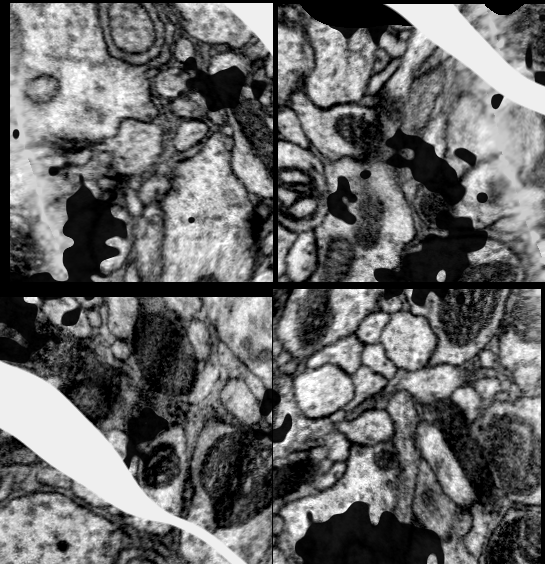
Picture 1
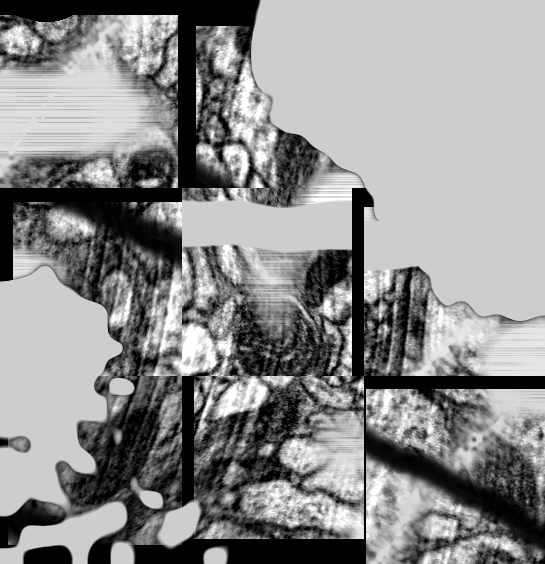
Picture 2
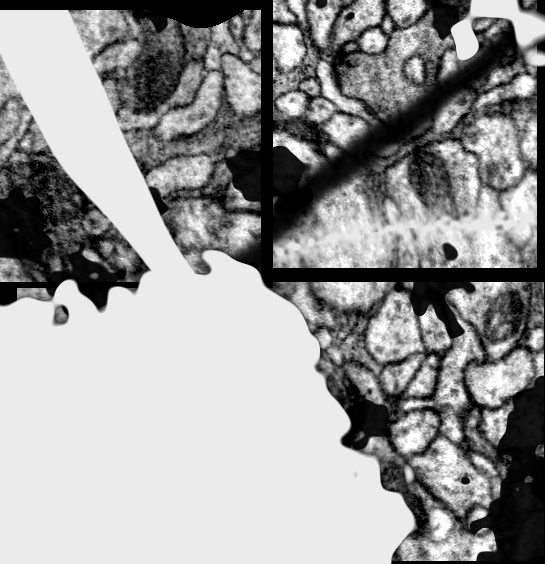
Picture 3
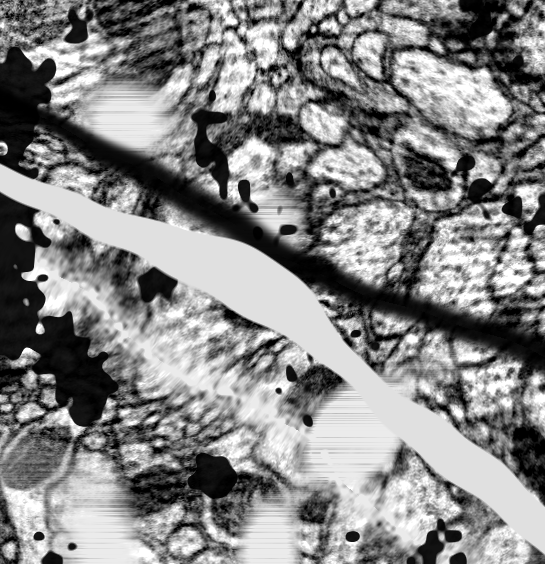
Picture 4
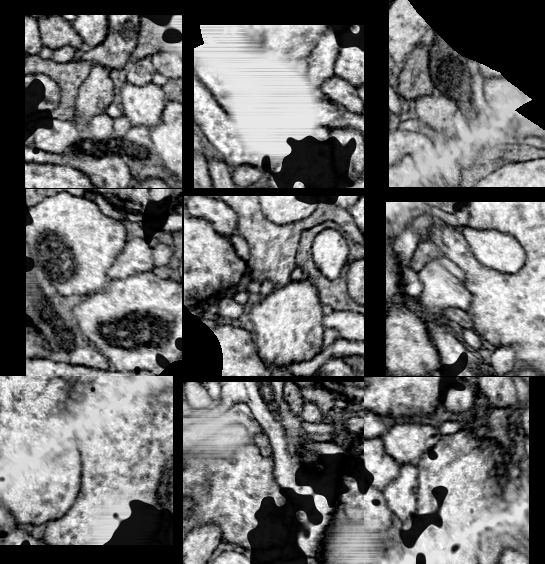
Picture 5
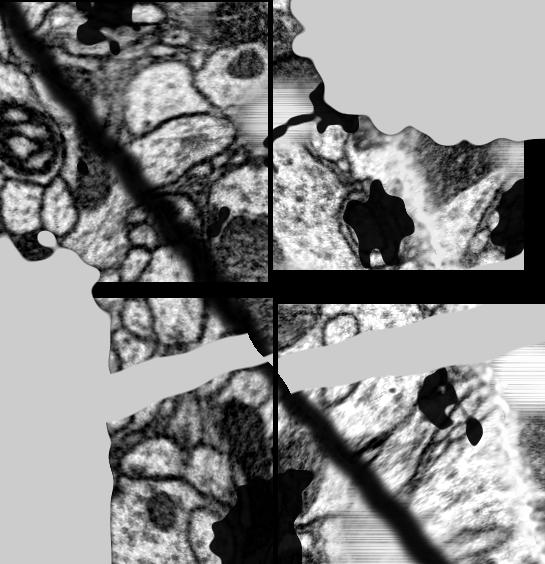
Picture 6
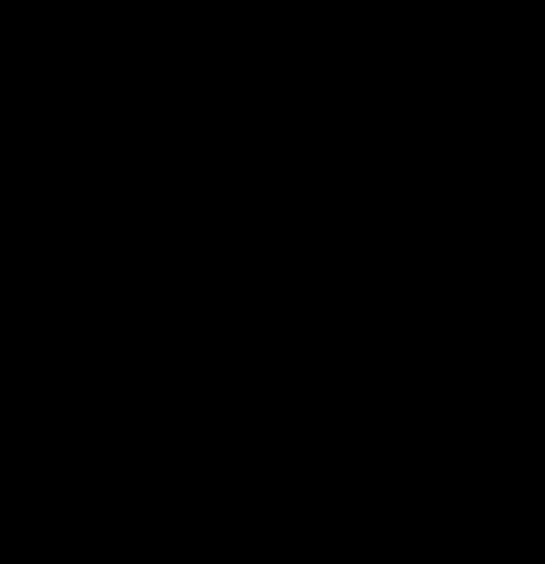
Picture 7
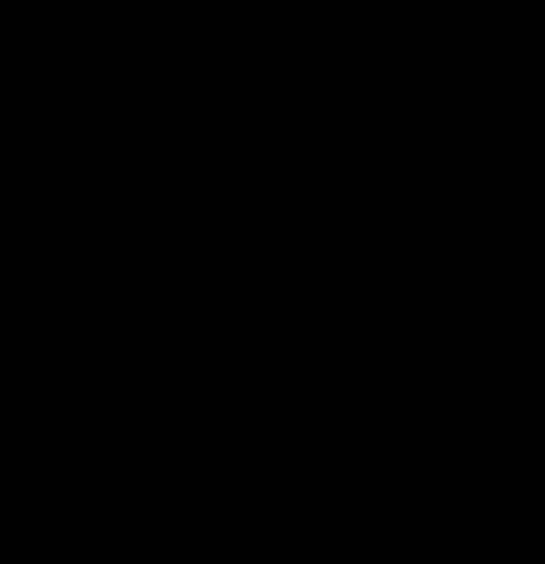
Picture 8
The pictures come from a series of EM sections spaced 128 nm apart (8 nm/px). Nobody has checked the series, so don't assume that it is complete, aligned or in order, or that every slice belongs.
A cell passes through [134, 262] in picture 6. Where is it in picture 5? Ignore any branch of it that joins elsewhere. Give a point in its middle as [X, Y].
[319, 63]

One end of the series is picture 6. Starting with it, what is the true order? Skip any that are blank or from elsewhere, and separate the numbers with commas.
6, 1, 2, 3, 4, 5

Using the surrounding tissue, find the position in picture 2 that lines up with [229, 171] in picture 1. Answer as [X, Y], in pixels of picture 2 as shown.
[415, 282]

